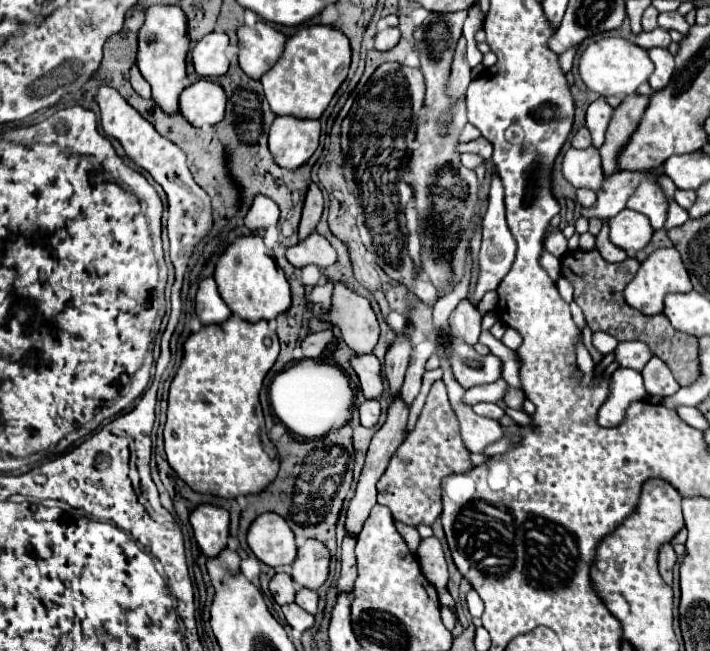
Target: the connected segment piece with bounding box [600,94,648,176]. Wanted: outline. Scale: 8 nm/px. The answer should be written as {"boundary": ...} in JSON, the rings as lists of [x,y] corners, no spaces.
{"boundary":[[[632,94],[632,96],[626,96],[620,102],[620,106],[614,108],[612,120],[606,130],[606,140],[600,148],[602,168],[604,168],[606,176],[616,170],[616,156],[618,156],[620,148],[628,142],[632,132],[636,130],[646,106],[648,106],[648,96]]]}

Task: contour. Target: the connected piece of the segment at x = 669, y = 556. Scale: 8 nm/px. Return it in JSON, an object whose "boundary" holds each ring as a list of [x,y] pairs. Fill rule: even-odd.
{"boundary":[[[664,544],[664,548],[660,548],[660,552],[658,552],[658,568],[660,568],[660,576],[664,578],[666,584],[672,584],[674,562],[676,562],[676,554],[672,550],[672,544]]]}

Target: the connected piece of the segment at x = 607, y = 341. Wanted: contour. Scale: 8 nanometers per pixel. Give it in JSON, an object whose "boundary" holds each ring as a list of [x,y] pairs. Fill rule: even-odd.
{"boundary":[[[594,332],[592,334],[592,344],[594,344],[594,348],[600,352],[600,354],[610,354],[610,352],[614,352],[616,350],[616,346],[618,346],[618,342],[616,342],[616,338],[614,336],[608,336],[606,332]]]}

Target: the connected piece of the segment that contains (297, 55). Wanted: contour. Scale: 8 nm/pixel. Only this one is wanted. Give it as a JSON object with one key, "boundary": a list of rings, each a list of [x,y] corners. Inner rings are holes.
{"boundary":[[[304,26],[286,40],[286,48],[272,70],[260,78],[266,100],[274,114],[292,114],[296,118],[320,118],[332,96],[346,80],[350,66],[350,42],[332,26]]]}

